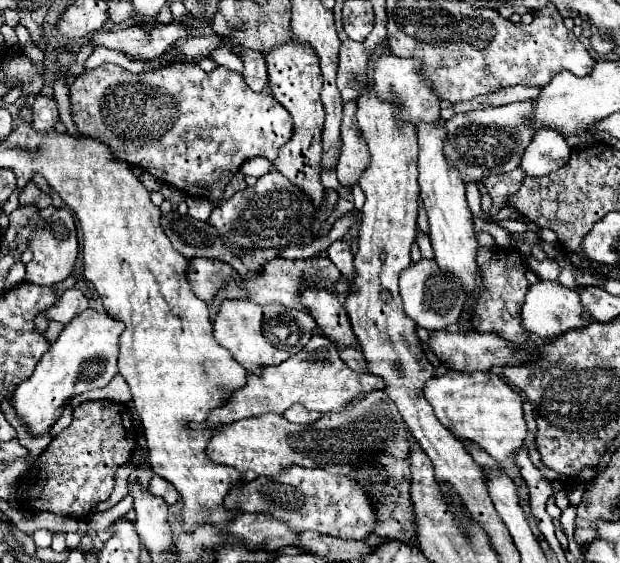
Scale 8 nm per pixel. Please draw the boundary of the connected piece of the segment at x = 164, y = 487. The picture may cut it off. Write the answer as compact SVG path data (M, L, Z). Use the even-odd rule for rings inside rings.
M155 475L155 477L149 481L149 491L151 491L153 495L163 497L169 505L173 505L173 503L179 499L179 493L175 491L175 487L173 487L167 479L163 479L163 477L159 477L159 475Z

